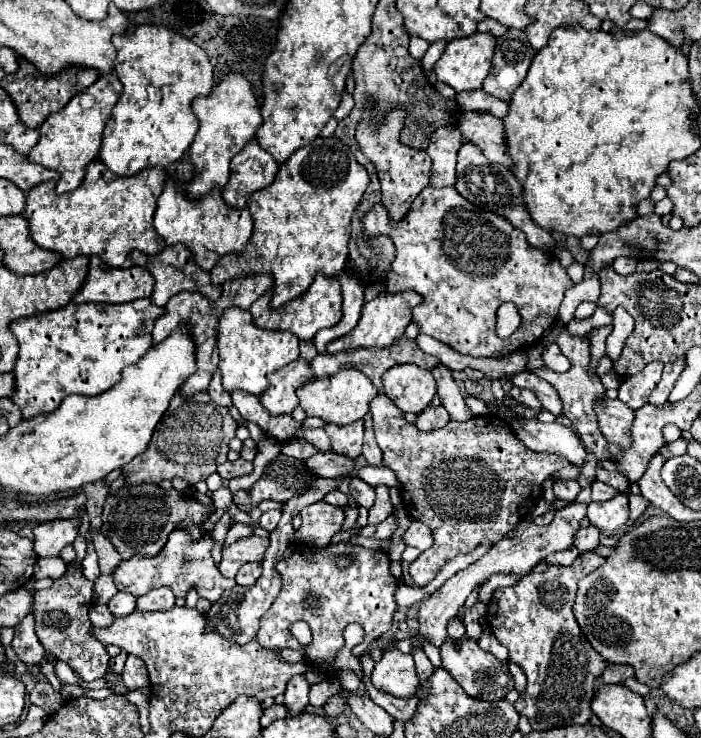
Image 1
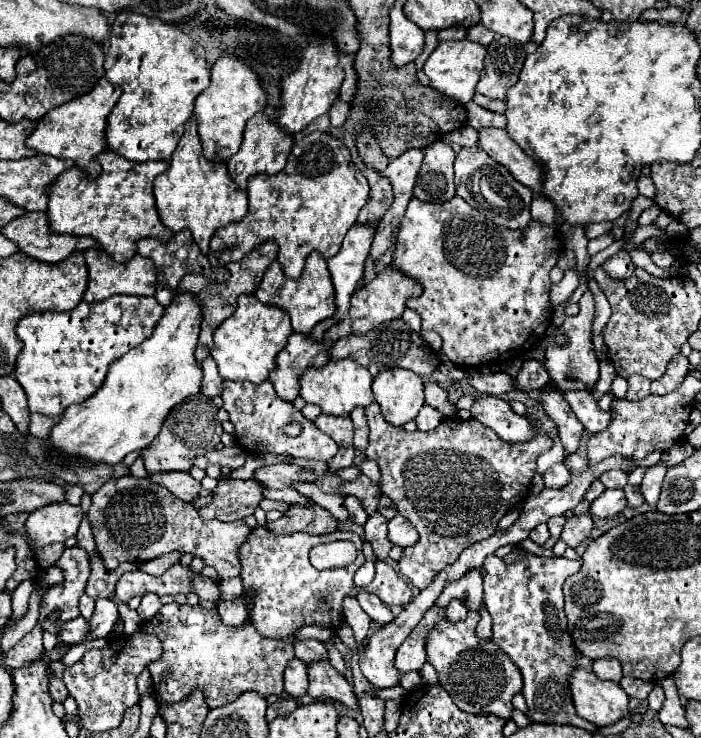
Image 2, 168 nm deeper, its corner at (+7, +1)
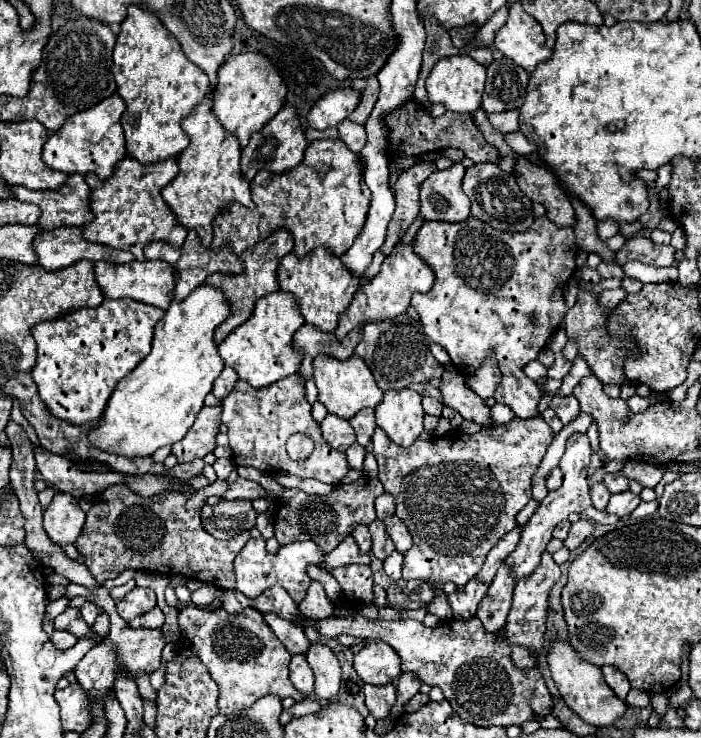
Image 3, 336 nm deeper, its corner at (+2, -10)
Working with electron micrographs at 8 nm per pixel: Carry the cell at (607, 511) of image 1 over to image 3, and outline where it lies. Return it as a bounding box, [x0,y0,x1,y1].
[607,490,641,516]

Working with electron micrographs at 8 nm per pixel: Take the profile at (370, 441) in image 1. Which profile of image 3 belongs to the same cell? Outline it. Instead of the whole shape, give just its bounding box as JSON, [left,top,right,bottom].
[349,408,377,446]

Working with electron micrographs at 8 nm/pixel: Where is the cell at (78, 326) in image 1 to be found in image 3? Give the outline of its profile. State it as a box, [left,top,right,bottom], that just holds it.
[31,298,163,424]

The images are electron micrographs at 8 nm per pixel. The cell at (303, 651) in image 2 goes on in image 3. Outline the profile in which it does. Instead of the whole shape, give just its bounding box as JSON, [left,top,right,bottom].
[263,612,309,654]

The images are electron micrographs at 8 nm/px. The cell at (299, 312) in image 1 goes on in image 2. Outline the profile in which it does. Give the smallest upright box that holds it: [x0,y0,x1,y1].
[254,251,336,333]

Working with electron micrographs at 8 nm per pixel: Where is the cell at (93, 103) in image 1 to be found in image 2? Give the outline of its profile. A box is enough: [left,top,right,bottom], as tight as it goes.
[28,77,122,179]

